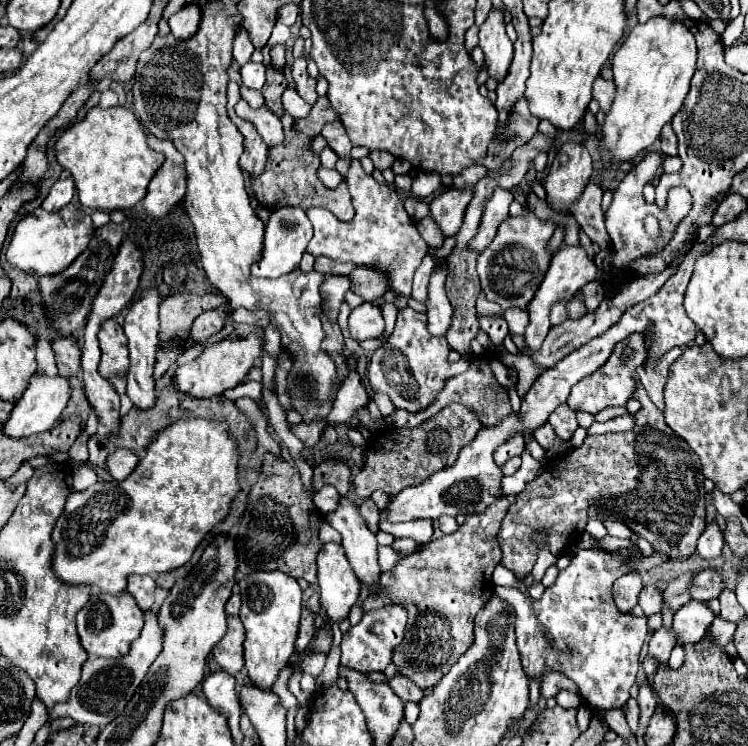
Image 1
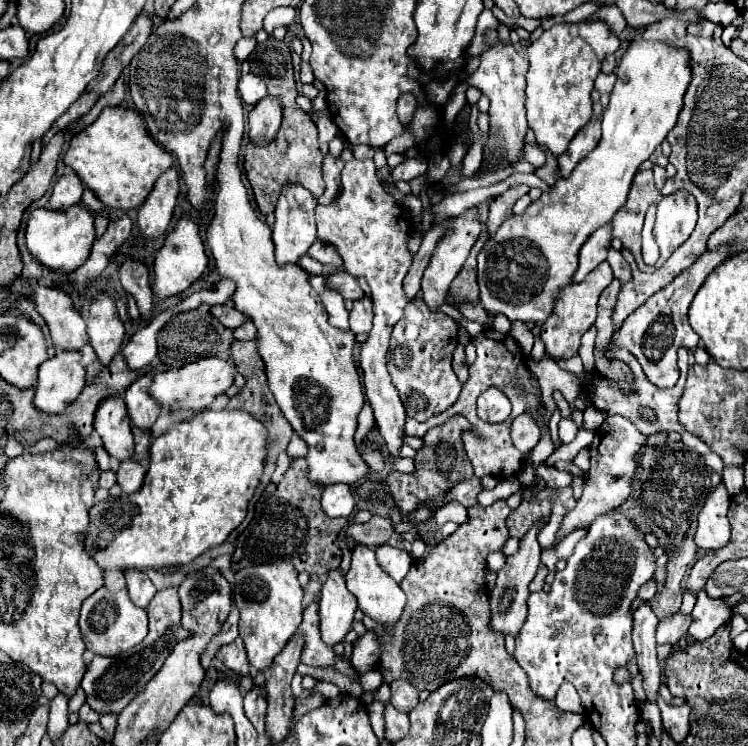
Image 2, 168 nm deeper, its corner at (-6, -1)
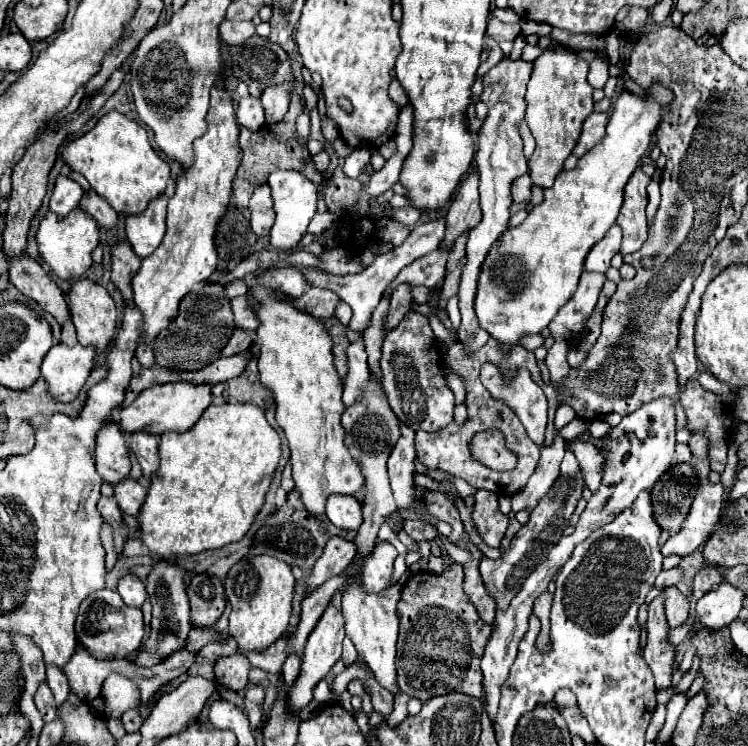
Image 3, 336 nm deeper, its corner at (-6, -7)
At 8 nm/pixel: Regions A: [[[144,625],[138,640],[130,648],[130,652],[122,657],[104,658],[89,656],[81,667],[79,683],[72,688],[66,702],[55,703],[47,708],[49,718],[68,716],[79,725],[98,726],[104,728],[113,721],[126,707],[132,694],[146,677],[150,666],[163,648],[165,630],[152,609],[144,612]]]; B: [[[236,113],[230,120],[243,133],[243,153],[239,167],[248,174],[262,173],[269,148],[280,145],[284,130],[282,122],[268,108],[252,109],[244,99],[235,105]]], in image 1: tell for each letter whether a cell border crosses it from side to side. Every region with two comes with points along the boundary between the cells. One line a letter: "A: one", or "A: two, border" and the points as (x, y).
A: one
B: two, border (235, 113), (253, 124), (268, 148)

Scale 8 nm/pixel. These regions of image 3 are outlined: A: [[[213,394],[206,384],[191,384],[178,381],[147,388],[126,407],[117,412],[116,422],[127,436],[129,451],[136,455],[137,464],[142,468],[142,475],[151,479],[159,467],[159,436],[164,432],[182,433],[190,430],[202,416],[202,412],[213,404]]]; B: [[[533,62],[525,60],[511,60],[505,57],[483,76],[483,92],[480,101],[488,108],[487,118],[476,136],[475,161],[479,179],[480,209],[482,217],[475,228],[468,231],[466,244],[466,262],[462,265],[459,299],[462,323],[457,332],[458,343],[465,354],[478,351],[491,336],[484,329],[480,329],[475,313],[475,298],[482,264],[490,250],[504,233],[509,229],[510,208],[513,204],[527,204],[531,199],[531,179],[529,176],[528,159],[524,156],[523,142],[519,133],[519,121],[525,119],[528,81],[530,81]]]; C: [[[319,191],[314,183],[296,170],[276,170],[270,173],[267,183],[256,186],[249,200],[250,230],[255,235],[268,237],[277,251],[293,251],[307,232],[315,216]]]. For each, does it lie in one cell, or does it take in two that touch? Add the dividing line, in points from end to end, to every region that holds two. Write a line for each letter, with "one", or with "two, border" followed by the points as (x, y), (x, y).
A: two, border (127, 436), (131, 432), (136, 431), (144, 431), (158, 436)
B: two, border (528, 173), (518, 175), (511, 182), (510, 194), (513, 202)
C: two, border (267, 182), (271, 190), (272, 207), (275, 214), (267, 236)

